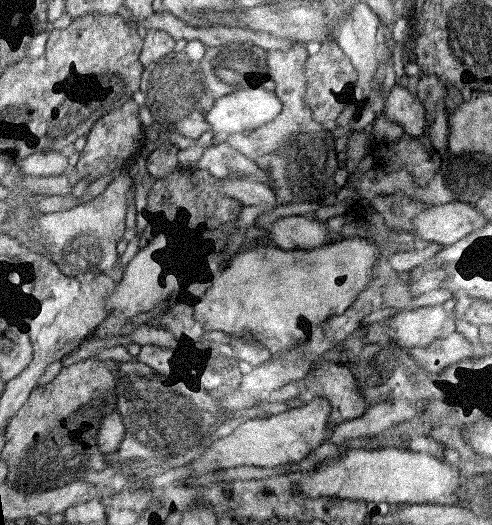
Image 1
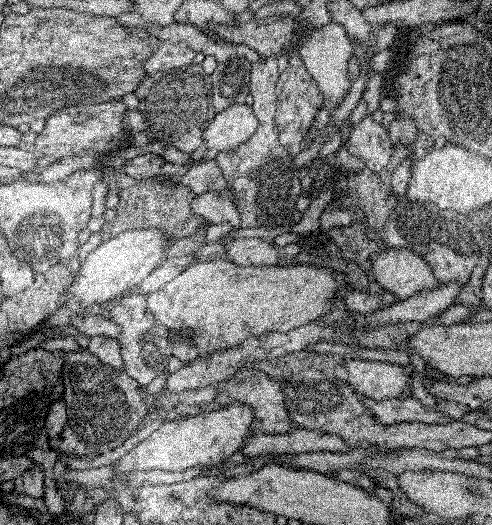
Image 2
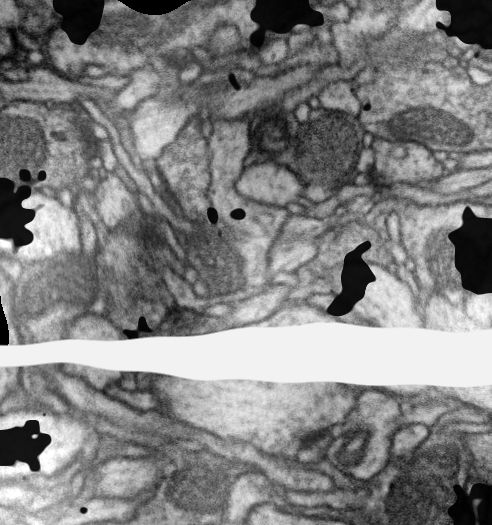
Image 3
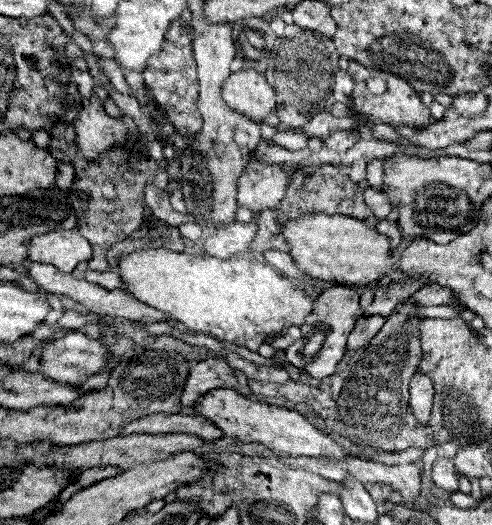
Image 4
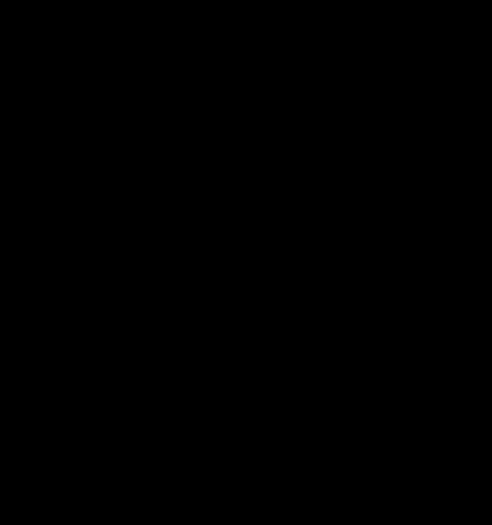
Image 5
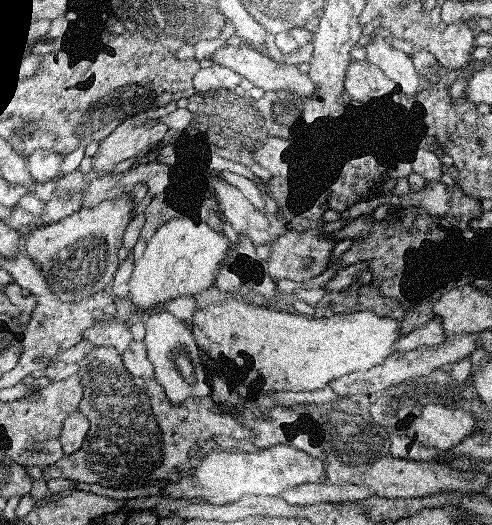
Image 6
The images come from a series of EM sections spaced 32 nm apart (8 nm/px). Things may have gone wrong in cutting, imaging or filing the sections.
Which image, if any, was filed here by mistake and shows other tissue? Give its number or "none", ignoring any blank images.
none

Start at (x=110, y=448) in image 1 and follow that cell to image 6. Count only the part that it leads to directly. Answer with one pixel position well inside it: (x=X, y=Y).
(x=75, y=428)

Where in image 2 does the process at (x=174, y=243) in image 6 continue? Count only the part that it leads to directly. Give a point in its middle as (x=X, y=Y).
(x=112, y=269)

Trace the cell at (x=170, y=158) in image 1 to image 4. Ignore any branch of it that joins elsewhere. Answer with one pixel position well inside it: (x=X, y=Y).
(x=341, y=142)

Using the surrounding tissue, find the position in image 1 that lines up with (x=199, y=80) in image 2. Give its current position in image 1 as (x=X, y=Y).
(x=187, y=66)

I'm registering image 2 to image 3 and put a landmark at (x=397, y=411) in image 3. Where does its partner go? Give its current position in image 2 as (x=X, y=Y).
(x=112, y=318)

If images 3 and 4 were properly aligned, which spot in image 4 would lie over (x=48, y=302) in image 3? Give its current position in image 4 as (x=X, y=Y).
(x=16, y=223)

